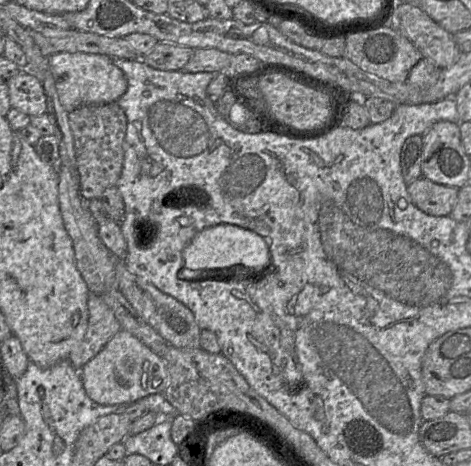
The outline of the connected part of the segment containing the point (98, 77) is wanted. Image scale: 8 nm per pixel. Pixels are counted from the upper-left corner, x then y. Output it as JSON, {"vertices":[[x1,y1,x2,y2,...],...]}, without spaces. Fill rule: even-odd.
{"vertices":[[61,52,48,57,59,100,69,113,91,104,116,102,127,90,127,80,111,57,100,54]]}

